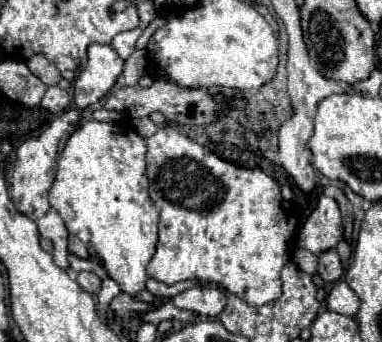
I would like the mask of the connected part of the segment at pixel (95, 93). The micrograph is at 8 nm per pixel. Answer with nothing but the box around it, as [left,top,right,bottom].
[73,44,124,110]

